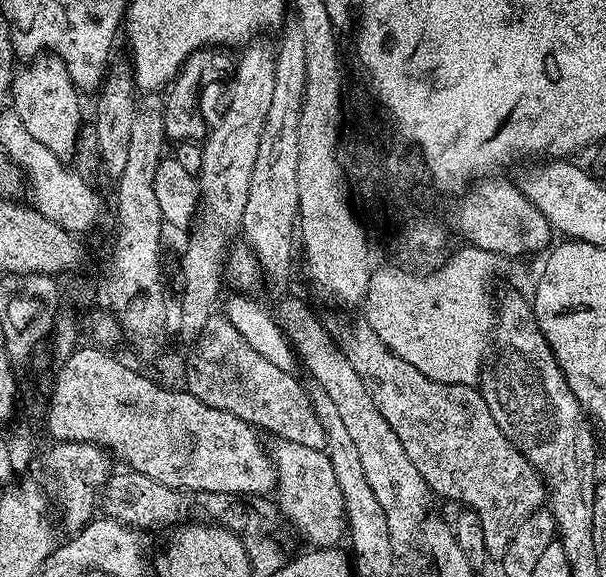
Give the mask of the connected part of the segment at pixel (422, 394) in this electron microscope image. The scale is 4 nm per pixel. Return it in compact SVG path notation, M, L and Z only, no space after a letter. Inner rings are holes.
M363 320L339 323L335 341L347 360L351 360L351 368L359 372L359 380L367 384L375 408L383 412L383 420L399 436L399 444L411 456L411 464L419 468L419 476L423 476L434 495L442 494L477 513L479 524L483 524L486 555L493 560L501 559L519 524L546 505L547 487L527 456L503 436L480 389L443 384L423 376L415 364L399 360L379 340L375 328Z

